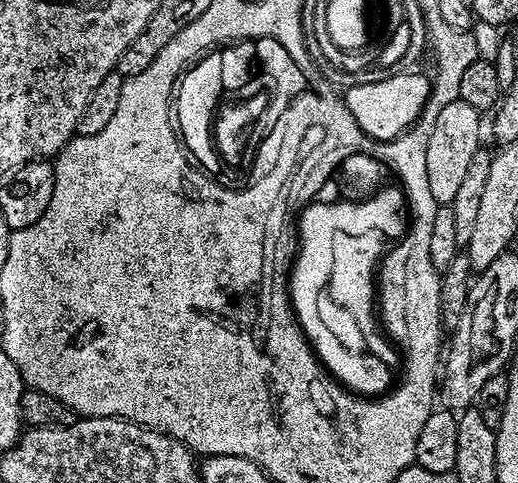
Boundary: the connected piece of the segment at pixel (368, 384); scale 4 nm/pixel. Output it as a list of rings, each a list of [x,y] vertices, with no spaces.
[[[382,187],[367,197],[351,200],[355,202],[321,202],[322,200],[317,200],[308,204],[298,216],[299,245],[293,267],[287,276],[292,313],[319,362],[345,388],[352,393],[369,398],[384,395],[392,387],[392,367],[366,350],[354,353],[346,350],[342,344],[337,344],[338,339],[329,336],[329,330],[325,330],[319,316],[315,316],[315,302],[317,302],[317,294],[319,294],[321,286],[329,280],[333,232],[363,234],[367,228],[377,228],[377,230],[383,230],[389,234],[398,234],[402,238],[407,231],[409,227],[407,200],[402,189],[394,187]]]

